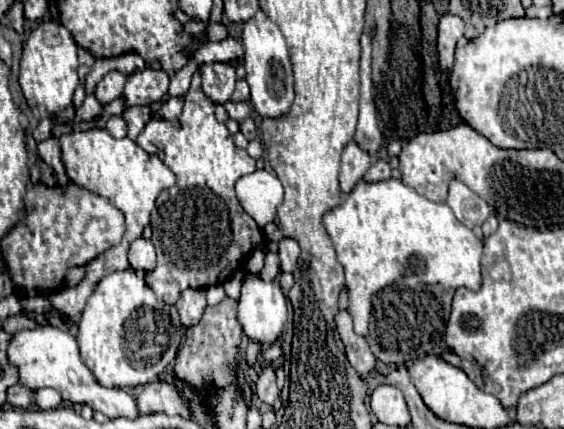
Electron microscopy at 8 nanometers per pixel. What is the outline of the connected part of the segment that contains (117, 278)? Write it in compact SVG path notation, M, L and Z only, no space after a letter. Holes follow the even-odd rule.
M127 268L107 274L97 282L81 314L77 342L81 360L101 386L127 388L159 380L167 364L175 360L181 326L177 322L173 326L173 312L167 314L167 320L161 316L161 304L153 290L135 270ZM159 322L163 322L163 332L159 330Z

